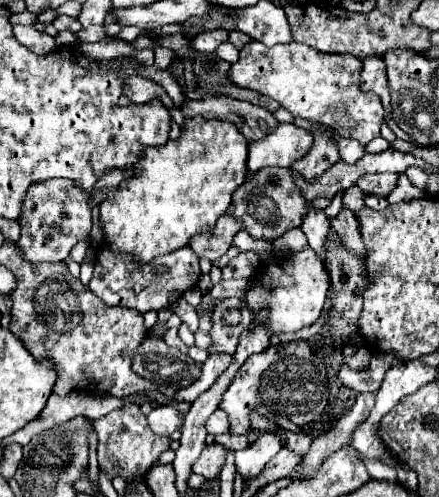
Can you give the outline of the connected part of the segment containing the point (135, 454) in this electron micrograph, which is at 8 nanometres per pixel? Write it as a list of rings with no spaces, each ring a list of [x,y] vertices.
[[[126,405],[122,409],[116,409],[100,419],[94,421],[94,429],[98,433],[98,463],[100,469],[104,469],[110,477],[122,475],[126,481],[130,481],[136,473],[146,473],[152,463],[158,461],[160,453],[166,451],[170,445],[170,439],[154,437],[154,433],[148,427],[146,415],[140,411],[138,405]]]

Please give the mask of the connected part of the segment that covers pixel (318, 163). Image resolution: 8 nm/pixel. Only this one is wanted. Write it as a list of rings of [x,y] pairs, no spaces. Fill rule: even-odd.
[[[326,129],[324,133],[314,133],[314,147],[310,149],[310,155],[298,159],[298,163],[292,165],[292,171],[300,173],[304,179],[312,181],[320,177],[328,167],[340,161],[336,143],[334,143],[334,131]]]

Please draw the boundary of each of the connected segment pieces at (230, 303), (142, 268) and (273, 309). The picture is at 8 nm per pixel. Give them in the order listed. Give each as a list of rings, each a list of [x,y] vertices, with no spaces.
[[[222,299],[216,307],[214,307],[214,313],[212,313],[212,329],[210,329],[210,337],[212,337],[212,343],[208,347],[208,353],[214,355],[214,353],[234,353],[236,349],[236,343],[238,343],[238,337],[240,333],[246,329],[246,317],[250,317],[250,308],[246,305],[247,309],[242,307],[242,323],[236,325],[236,327],[226,327],[222,325],[222,313],[228,309],[228,307],[236,307],[236,305],[242,305],[238,303],[242,299]]]
[[[102,245],[94,257],[94,277],[90,281],[90,291],[98,295],[106,305],[122,305],[146,313],[150,309],[160,311],[172,303],[176,303],[186,289],[196,287],[200,279],[198,255],[190,247],[176,249],[168,255],[160,255],[150,263],[138,263],[132,255],[126,253],[112,253],[108,245]]]
[[[308,247],[290,257],[274,259],[270,265],[262,267],[260,277],[252,279],[252,287],[246,291],[244,301],[252,307],[254,315],[258,315],[258,309],[262,305],[268,305],[270,315],[264,327],[272,333],[294,333],[302,327],[312,325],[320,317],[328,289],[328,271],[322,259]]]

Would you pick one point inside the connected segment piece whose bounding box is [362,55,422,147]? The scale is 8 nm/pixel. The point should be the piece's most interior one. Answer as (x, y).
(374, 73)

